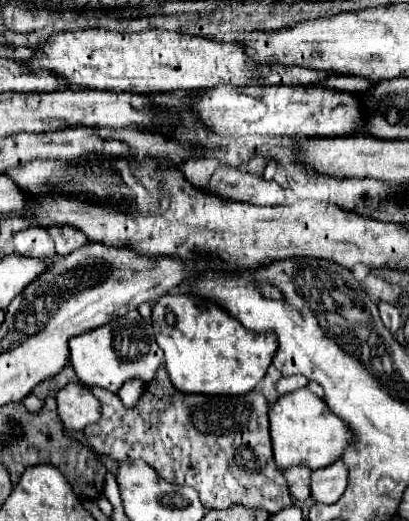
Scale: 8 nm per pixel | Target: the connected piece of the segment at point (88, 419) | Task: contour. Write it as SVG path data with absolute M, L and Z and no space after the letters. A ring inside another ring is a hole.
M67 384L57 392L57 412L69 430L83 430L101 418L99 400L83 384Z

